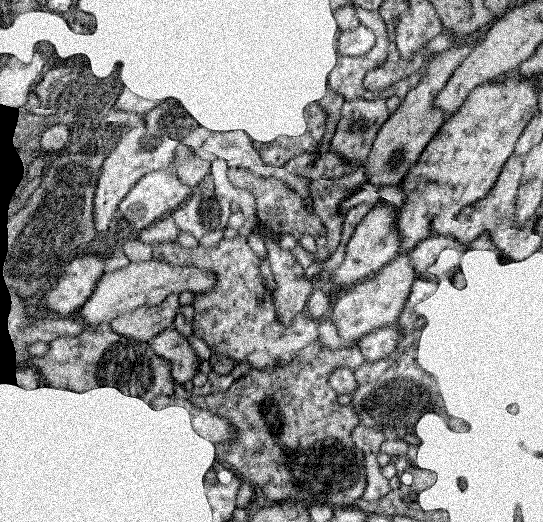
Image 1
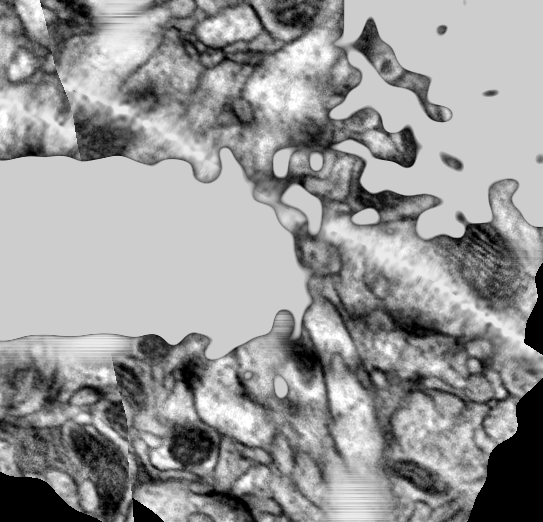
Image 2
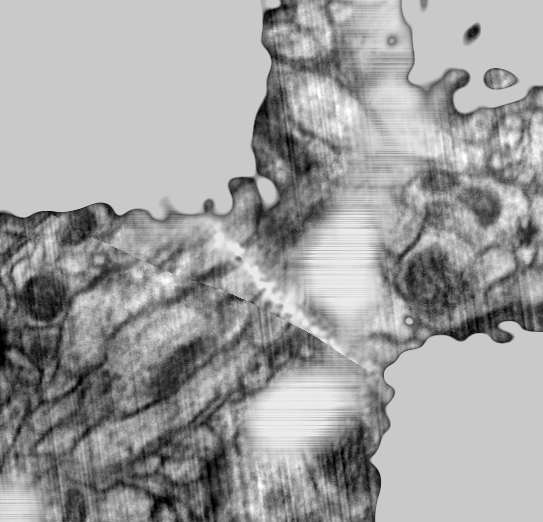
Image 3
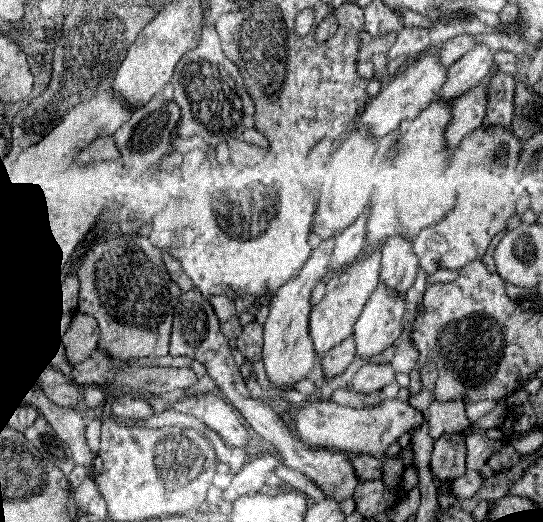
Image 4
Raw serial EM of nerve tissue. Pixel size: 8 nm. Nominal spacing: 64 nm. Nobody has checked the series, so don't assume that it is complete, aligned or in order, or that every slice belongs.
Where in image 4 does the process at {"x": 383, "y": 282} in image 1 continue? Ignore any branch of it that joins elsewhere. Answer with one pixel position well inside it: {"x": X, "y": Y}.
{"x": 332, "y": 321}

